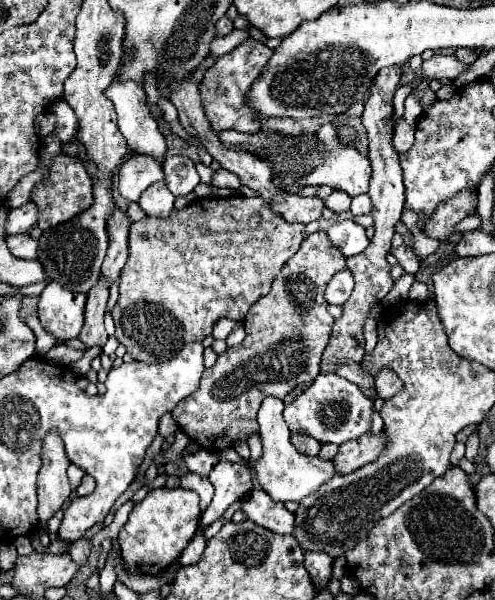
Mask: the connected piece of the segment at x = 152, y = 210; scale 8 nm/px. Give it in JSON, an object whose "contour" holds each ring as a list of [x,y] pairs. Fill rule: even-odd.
{"contour":[[[164,180],[152,184],[138,200],[140,208],[146,212],[146,216],[154,216],[154,218],[168,218],[170,210],[174,208],[174,196],[172,192],[166,188]]]}

